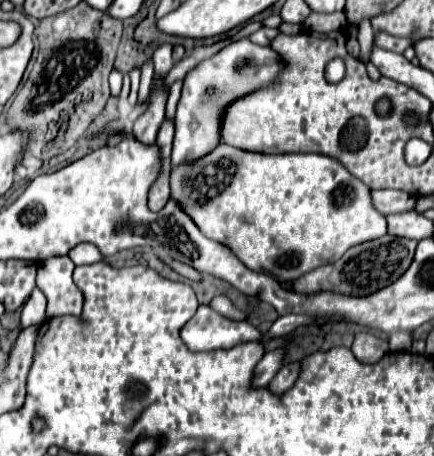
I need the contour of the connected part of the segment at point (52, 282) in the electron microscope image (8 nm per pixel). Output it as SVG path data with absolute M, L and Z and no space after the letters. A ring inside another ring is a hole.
M70 257L46 259L38 267L36 285L48 299L46 319L58 315L80 315L82 313L82 291L72 281L74 263Z

